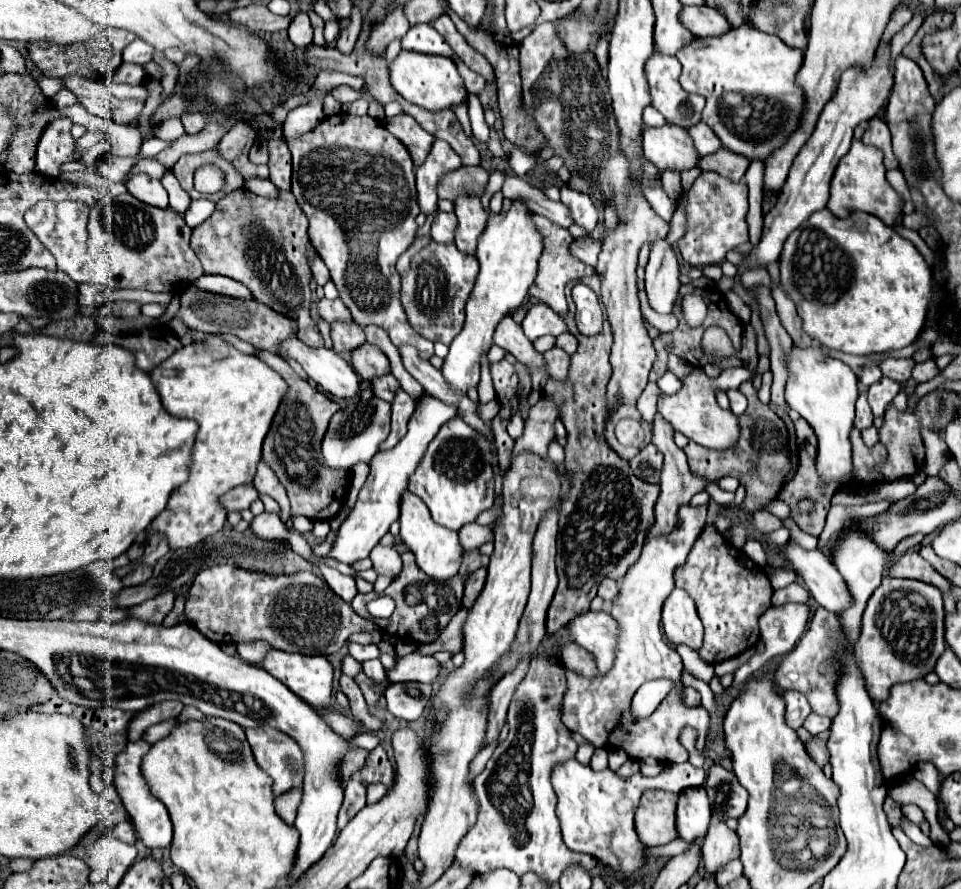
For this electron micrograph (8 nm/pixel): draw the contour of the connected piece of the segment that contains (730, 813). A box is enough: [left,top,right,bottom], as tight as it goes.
[705,764,749,820]

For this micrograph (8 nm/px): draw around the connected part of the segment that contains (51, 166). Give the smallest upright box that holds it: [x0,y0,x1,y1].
[37,116,79,178]

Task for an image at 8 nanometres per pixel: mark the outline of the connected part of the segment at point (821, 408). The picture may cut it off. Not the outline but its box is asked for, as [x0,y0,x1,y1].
[785,346,857,484]

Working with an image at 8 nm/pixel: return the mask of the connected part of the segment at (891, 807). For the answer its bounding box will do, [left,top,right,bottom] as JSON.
[883,798,903,826]

